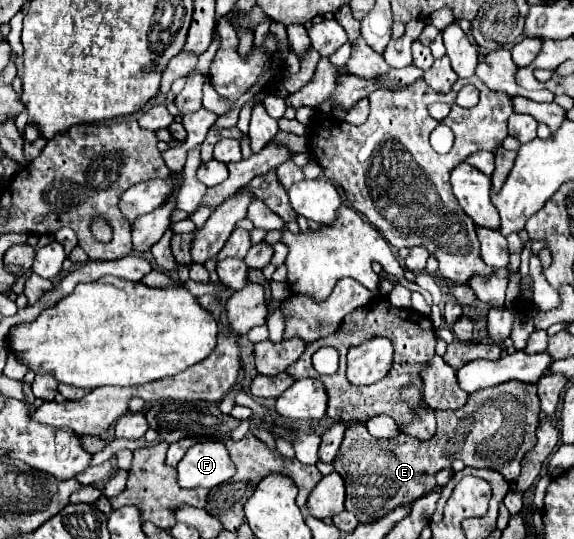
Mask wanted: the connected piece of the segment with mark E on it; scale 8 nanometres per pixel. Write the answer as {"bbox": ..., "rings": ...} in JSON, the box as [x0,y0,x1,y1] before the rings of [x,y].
{"bbox":[332,380,540,522],"rings":[[[512,380],[468,394],[466,404],[458,410],[436,410],[434,414],[438,430],[432,440],[426,442],[402,434],[394,438],[374,438],[360,422],[348,426],[332,466],[346,486],[346,510],[360,522],[382,518],[388,510],[400,506],[400,502],[410,502],[432,490],[434,474],[442,468],[450,468],[454,454],[464,460],[466,466],[490,468],[500,472],[508,482],[514,482],[520,474],[522,456],[536,444],[540,400],[536,384]]]}

